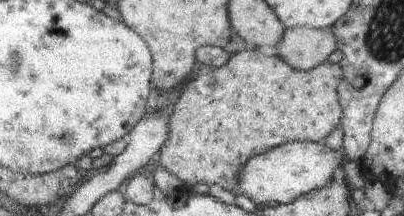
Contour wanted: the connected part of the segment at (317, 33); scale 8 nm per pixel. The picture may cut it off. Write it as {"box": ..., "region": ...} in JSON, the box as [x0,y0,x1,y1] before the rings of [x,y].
{"box":[271,26,338,71],"region":[[[306,26],[286,30],[282,41],[271,51],[285,59],[290,67],[308,71],[322,65],[338,50],[337,35],[330,29],[314,29]]]}

